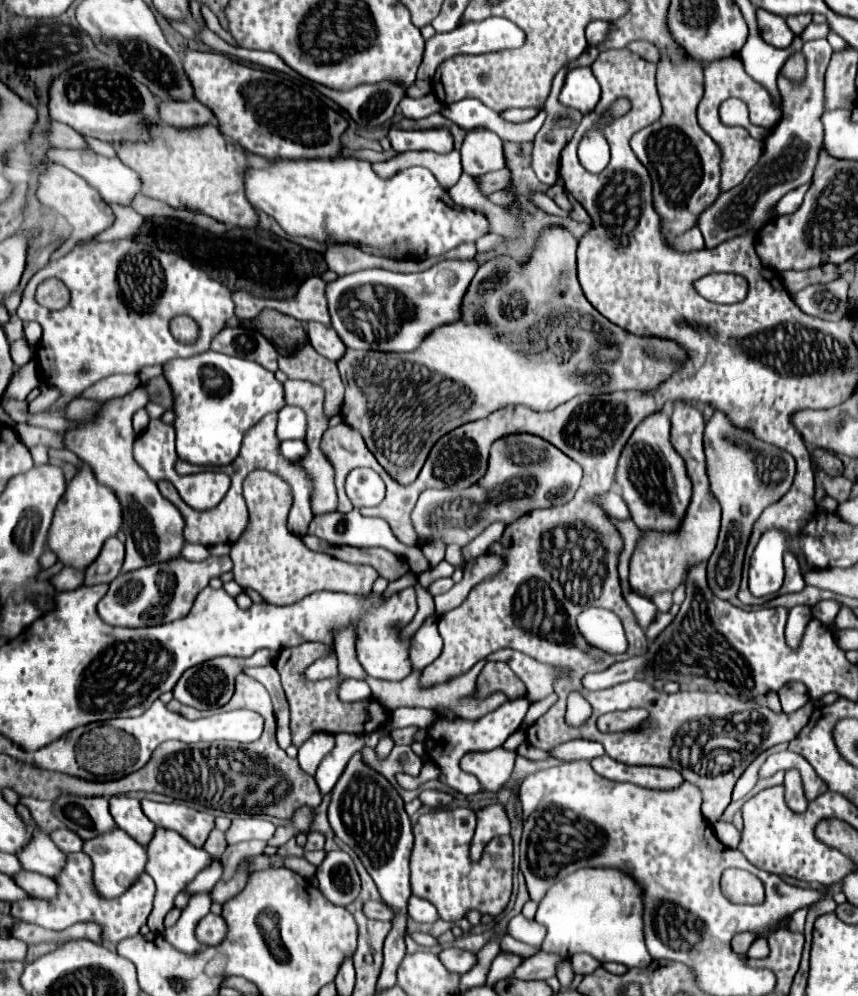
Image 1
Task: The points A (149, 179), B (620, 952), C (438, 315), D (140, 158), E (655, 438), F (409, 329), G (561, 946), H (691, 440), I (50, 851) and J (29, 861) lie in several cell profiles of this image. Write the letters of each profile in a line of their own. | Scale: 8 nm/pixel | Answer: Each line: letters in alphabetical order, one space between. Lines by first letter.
A D
B G
C F
E
H
I J

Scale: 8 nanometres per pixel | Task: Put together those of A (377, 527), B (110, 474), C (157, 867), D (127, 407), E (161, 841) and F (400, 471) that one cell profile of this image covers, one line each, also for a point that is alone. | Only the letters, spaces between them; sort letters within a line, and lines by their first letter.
A
B D
C E
F

